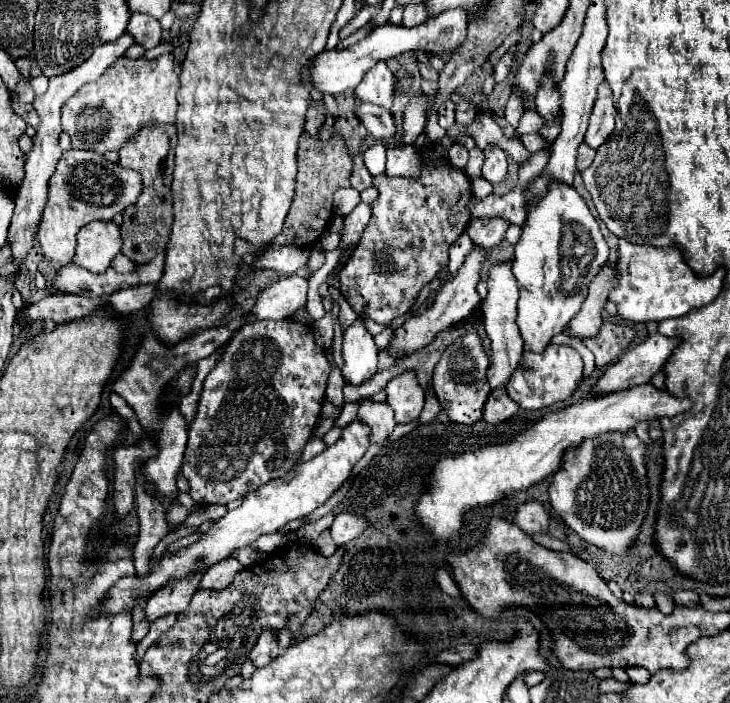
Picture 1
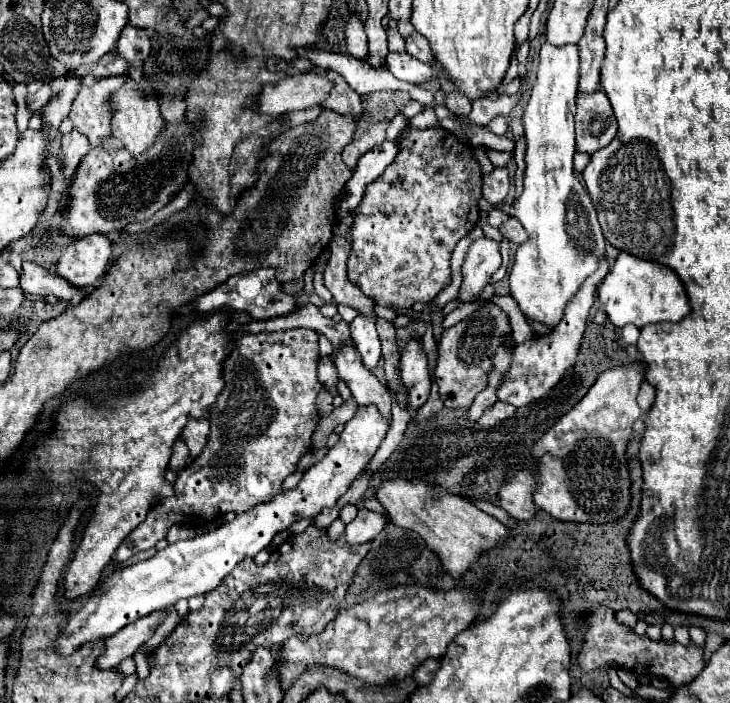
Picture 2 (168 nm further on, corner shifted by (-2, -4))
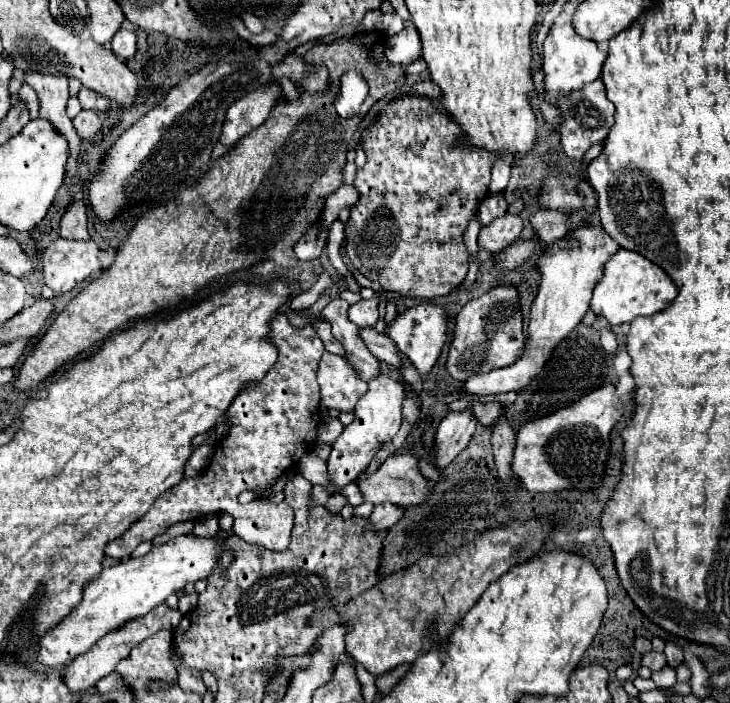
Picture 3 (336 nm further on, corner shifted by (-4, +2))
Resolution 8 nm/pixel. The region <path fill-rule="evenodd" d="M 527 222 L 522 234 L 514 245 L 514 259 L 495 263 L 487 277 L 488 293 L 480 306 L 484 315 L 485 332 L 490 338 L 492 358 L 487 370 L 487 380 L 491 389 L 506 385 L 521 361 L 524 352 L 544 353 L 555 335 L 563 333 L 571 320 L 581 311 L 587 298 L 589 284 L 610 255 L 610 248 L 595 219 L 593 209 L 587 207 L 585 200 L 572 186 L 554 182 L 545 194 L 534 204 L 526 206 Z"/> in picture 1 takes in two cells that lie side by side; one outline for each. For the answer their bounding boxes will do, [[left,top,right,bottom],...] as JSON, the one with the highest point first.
[[512,182,610,353],[480,259,524,389]]

